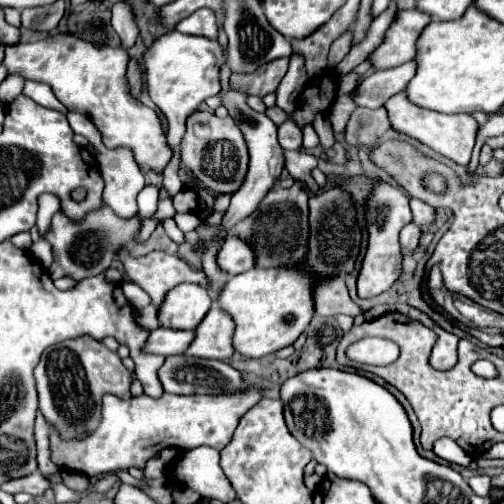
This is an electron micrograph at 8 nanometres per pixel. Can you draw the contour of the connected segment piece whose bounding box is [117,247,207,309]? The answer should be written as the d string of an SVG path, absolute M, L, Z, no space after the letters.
M121 249L117 259L123 263L127 277L149 293L151 303L159 309L167 291L179 283L197 283L207 287L203 271L193 271L181 257L167 255L163 251L153 251L145 257L131 257L129 249Z

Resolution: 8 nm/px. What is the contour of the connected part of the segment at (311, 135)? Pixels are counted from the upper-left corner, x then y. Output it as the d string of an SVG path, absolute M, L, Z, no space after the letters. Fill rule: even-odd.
M305 125L305 129L303 129L303 147L313 149L317 145L319 145L319 137L317 137L313 125Z

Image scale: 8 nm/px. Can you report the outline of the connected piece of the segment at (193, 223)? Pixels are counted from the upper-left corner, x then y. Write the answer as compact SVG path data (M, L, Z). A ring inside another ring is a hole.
M177 213L173 219L175 219L175 223L179 225L179 229L181 229L183 233L193 231L197 225L201 225L201 223L203 223L203 219L201 219L201 217L197 217L197 213L183 213L183 215L179 215L179 213Z

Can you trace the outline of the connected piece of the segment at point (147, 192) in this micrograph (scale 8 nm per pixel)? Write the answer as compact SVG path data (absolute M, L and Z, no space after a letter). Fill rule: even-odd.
M147 185L139 197L137 197L137 203L139 203L139 215L141 217L151 217L157 209L157 193L159 189L153 187L153 185Z

